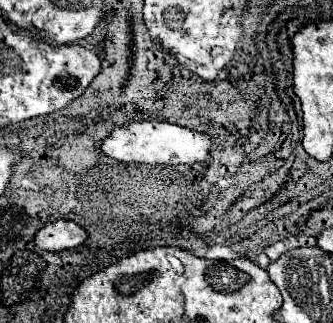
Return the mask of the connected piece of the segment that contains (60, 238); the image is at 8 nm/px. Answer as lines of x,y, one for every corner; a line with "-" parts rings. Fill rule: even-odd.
73,221
49,223
35,235
35,245
43,251
67,251
83,245
83,241
87,241
87,231

